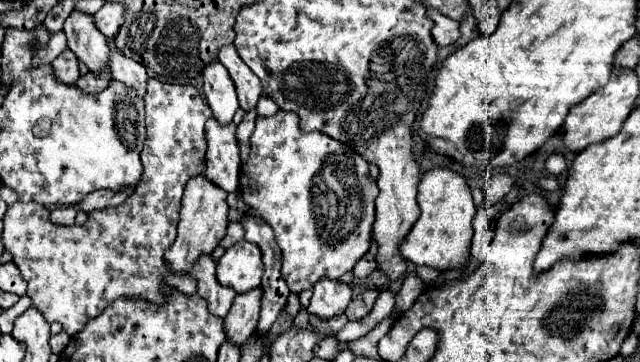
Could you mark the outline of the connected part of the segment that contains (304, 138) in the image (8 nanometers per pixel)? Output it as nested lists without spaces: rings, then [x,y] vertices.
[[[280,110],[278,114],[274,114],[270,118],[256,118],[256,128],[254,128],[254,134],[250,138],[250,156],[246,160],[246,166],[244,164],[240,166],[240,180],[238,182],[240,182],[238,192],[242,194],[244,204],[250,206],[248,214],[262,218],[274,230],[276,244],[282,250],[282,268],[280,268],[280,272],[282,272],[282,278],[286,280],[290,292],[298,294],[302,290],[308,290],[322,278],[330,278],[330,280],[332,278],[340,278],[342,274],[350,272],[354,268],[354,264],[368,252],[370,234],[372,234],[372,222],[374,222],[374,200],[378,196],[376,182],[368,176],[368,162],[364,162],[364,158],[360,158],[360,154],[356,154],[350,146],[344,146],[342,142],[336,142],[334,138],[328,138],[326,134],[316,134],[316,132],[304,134],[304,132],[300,132],[298,122],[296,122],[296,114]]]

